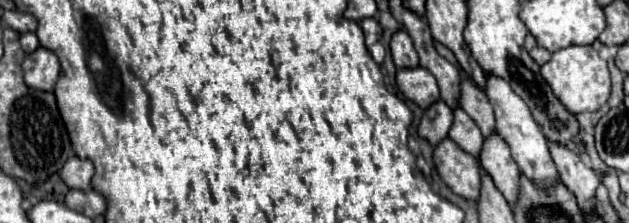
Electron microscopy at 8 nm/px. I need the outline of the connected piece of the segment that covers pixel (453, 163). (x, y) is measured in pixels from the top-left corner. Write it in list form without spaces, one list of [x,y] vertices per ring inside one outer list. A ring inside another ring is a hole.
[[[450,138],[434,148],[434,162],[440,178],[450,190],[466,200],[480,198],[480,162],[462,152]]]

